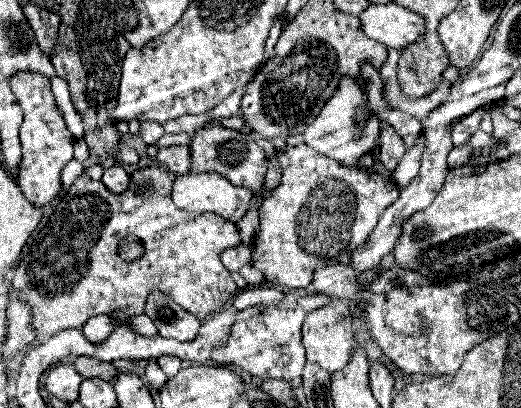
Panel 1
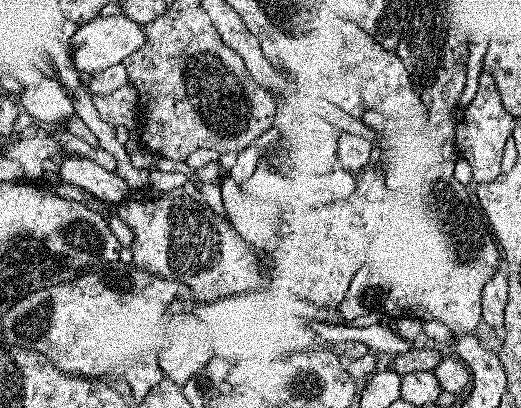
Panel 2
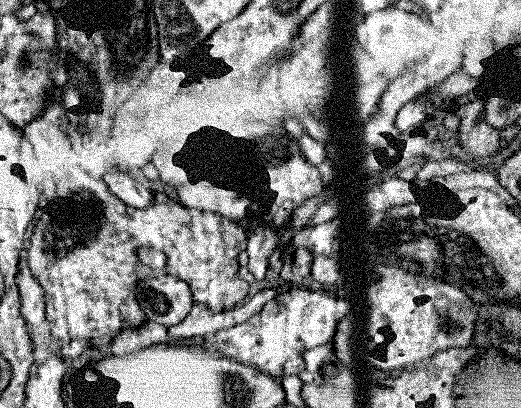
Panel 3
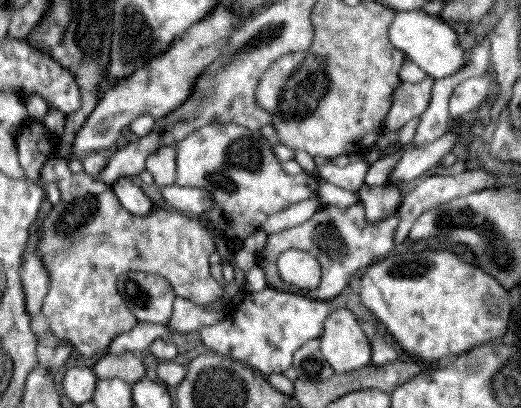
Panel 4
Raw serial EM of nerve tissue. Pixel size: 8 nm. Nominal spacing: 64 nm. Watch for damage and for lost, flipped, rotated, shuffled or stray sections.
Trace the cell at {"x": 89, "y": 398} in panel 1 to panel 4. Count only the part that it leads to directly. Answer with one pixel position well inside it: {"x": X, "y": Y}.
{"x": 111, "y": 395}

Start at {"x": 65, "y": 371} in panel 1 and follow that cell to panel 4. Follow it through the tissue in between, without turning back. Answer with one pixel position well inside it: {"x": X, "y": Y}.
{"x": 78, "y": 385}

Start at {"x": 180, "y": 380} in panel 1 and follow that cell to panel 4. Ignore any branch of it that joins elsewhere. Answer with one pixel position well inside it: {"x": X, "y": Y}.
{"x": 216, "y": 390}

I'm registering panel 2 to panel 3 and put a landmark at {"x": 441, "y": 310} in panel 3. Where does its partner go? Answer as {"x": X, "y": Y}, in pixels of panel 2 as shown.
{"x": 40, "y": 312}

